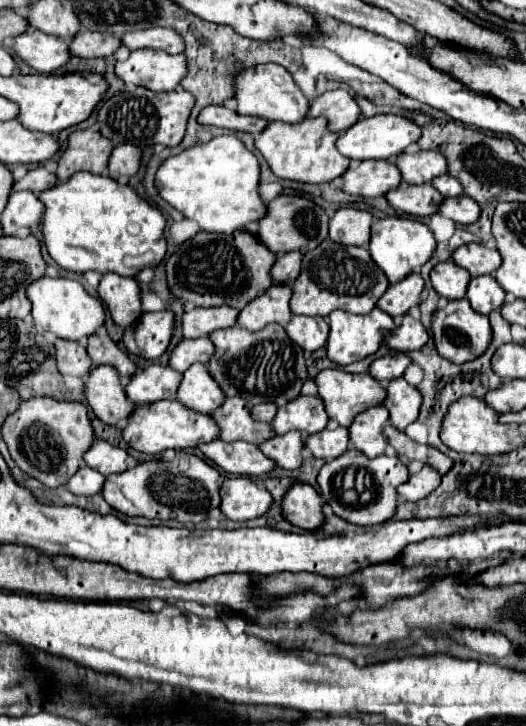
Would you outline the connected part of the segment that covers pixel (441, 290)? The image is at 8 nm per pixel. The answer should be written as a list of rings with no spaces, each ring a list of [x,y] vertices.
[[[453,260],[439,262],[431,270],[431,284],[433,284],[435,292],[447,300],[465,298],[469,280],[471,280],[469,272],[461,266],[457,266]]]

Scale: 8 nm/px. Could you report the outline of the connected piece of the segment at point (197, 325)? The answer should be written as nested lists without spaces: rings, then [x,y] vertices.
[[[213,306],[213,308],[193,308],[183,314],[183,338],[209,336],[213,330],[235,326],[237,310],[231,306]]]

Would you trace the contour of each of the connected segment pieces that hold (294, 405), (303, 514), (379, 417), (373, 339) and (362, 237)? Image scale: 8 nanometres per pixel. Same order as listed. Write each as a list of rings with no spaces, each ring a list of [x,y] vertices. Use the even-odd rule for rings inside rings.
[[[297,396],[295,400],[279,406],[273,418],[273,430],[277,434],[287,430],[299,430],[305,434],[315,434],[325,428],[329,416],[323,408],[319,396]]]
[[[293,482],[291,488],[287,488],[283,502],[283,516],[303,530],[315,530],[319,522],[323,522],[321,512],[321,498],[315,492],[313,486],[303,482]]]
[[[373,406],[367,412],[359,412],[353,418],[351,428],[347,428],[351,446],[369,458],[381,456],[387,446],[387,440],[383,436],[383,426],[387,420],[389,412],[385,406]]]
[[[373,308],[369,314],[363,314],[363,316],[357,316],[357,314],[349,314],[349,312],[343,312],[343,310],[335,310],[329,314],[329,338],[327,338],[327,358],[333,360],[335,364],[351,364],[351,362],[357,362],[365,356],[371,356],[377,352],[377,348],[381,346],[383,342],[383,336],[381,336],[381,328],[395,328],[393,324],[393,318],[379,310],[379,308]]]
[[[339,208],[329,220],[329,238],[337,244],[367,244],[373,216],[365,210]]]

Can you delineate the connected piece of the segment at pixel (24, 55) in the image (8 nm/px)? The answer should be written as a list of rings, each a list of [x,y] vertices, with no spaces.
[[[27,30],[13,38],[15,54],[25,60],[37,72],[49,74],[69,60],[69,42],[57,36],[43,34],[39,30]]]

